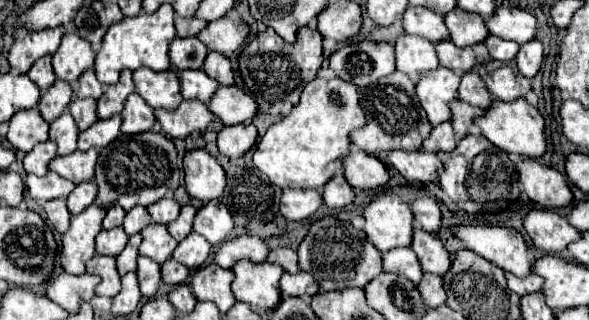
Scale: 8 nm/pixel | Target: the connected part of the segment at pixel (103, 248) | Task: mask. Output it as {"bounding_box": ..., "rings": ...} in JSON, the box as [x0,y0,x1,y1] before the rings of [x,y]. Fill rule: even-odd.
{"bounding_box":[96,228,128,256],"rings":[[[122,228],[102,230],[96,238],[96,252],[104,256],[118,256],[128,242],[128,234]]]}

